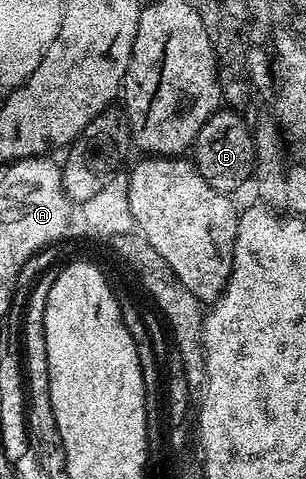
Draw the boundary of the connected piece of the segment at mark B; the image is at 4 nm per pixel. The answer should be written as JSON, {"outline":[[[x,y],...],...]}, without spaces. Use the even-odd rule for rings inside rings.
{"outline":[[[221,108],[215,110],[202,124],[198,136],[192,142],[190,161],[196,165],[202,180],[210,184],[218,192],[229,196],[235,195],[235,190],[244,181],[253,177],[253,166],[255,164],[255,140],[253,138],[253,127],[249,124],[239,109]]]}

